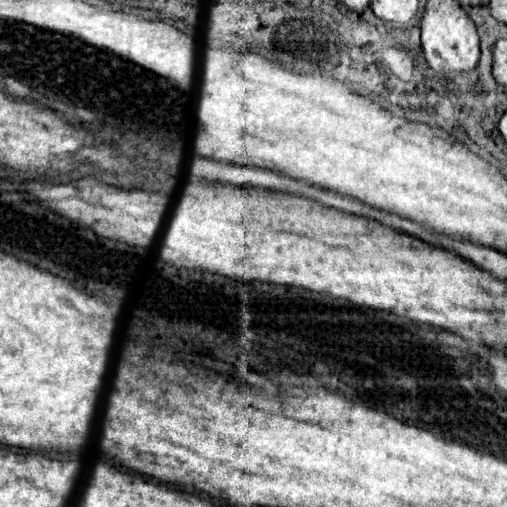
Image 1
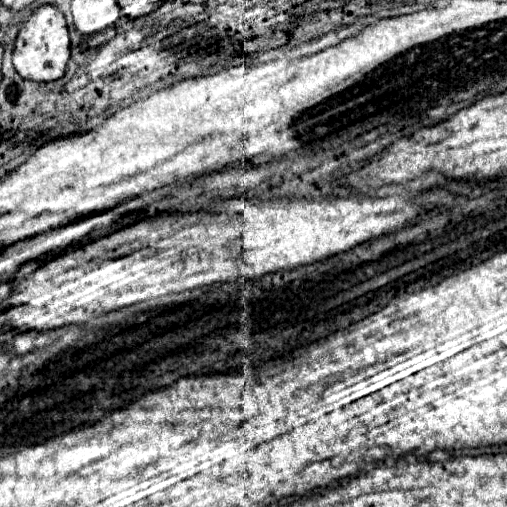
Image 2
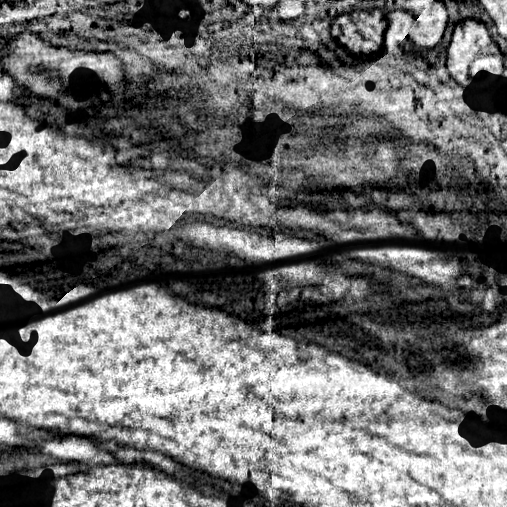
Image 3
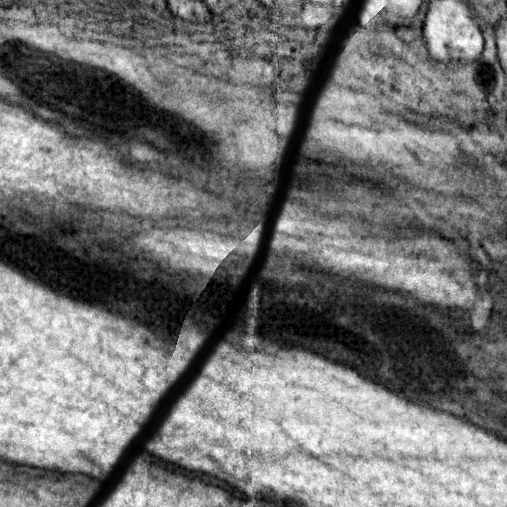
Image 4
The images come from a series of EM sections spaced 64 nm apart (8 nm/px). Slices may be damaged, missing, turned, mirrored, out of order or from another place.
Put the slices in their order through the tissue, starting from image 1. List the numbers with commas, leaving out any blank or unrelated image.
1, 2, 4, 3

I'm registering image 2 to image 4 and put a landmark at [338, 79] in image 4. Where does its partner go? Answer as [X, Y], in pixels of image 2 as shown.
[152, 104]

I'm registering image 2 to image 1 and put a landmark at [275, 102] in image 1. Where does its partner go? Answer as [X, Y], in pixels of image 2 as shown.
[215, 105]

